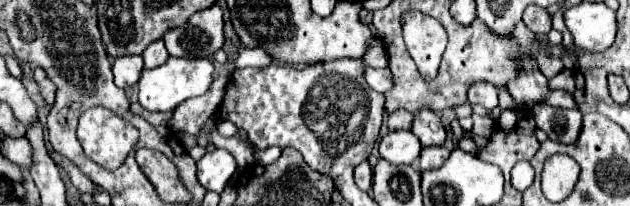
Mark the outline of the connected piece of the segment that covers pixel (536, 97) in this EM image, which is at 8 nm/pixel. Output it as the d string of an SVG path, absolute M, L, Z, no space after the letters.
M529 62L521 64L521 76L517 80L513 80L513 84L509 84L507 88L509 88L509 94L515 102L515 106L549 104L549 106L557 106L557 108L577 108L577 104L569 92L557 90L557 96L553 96L553 90L549 88L549 80L541 72L537 72L537 68Z

